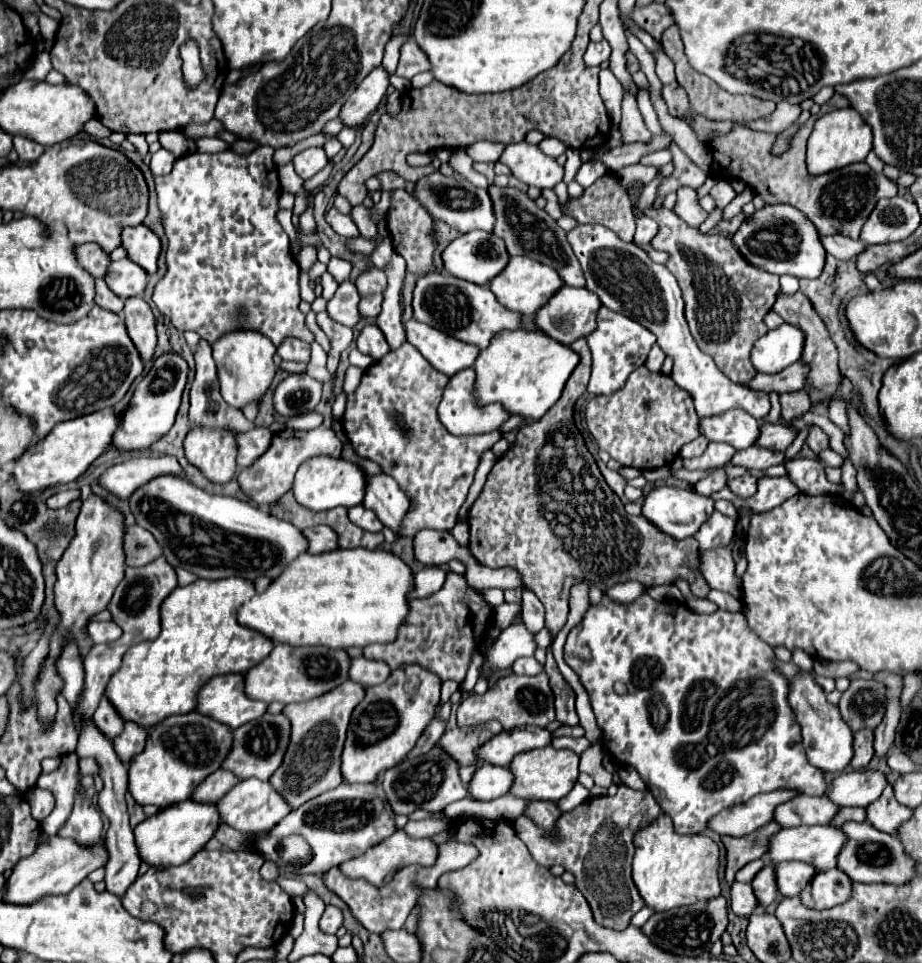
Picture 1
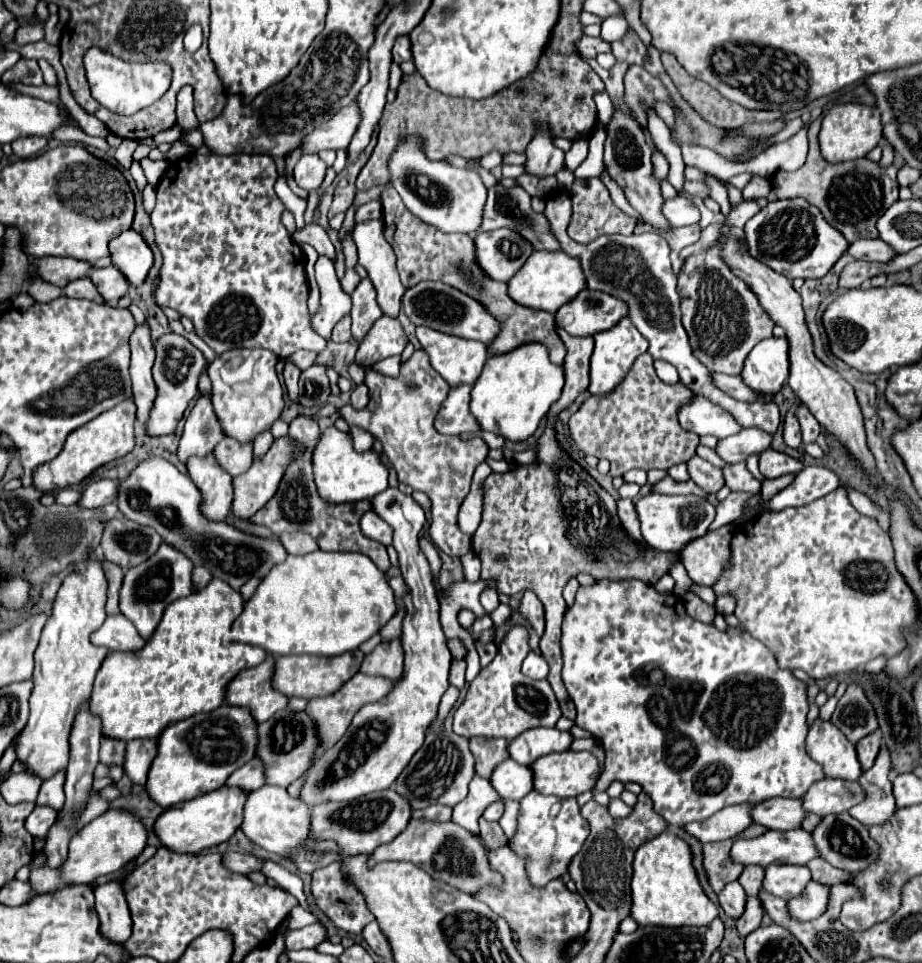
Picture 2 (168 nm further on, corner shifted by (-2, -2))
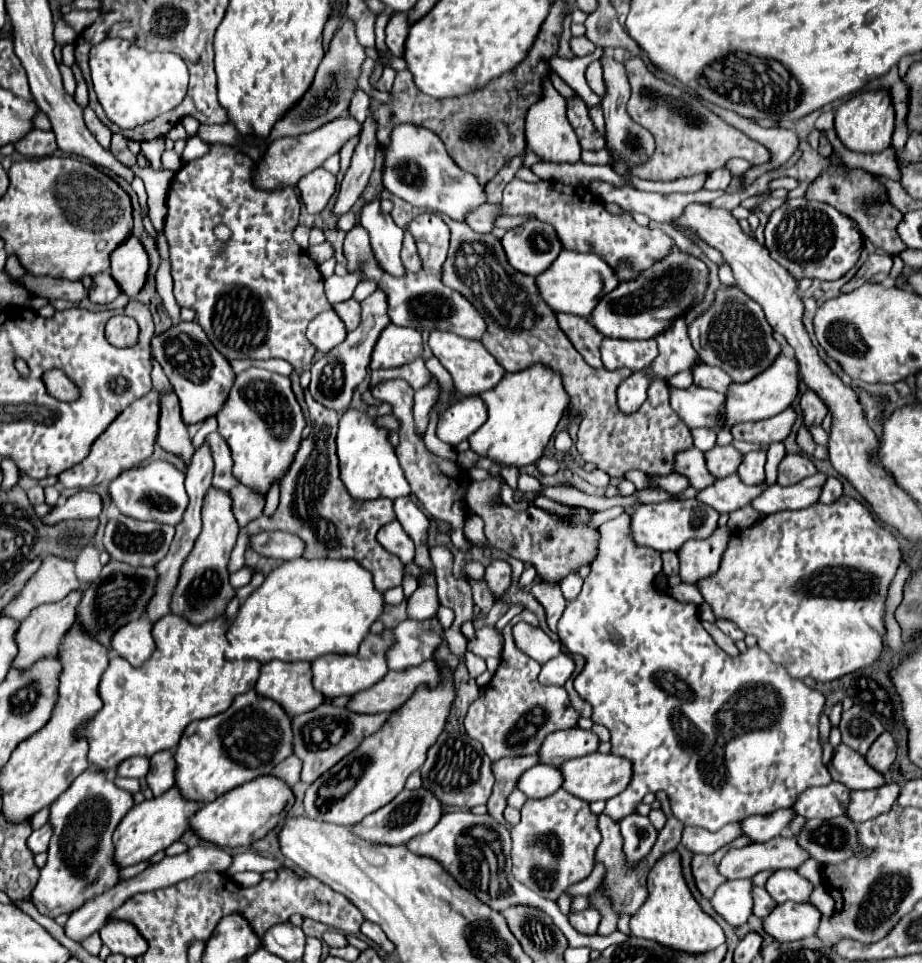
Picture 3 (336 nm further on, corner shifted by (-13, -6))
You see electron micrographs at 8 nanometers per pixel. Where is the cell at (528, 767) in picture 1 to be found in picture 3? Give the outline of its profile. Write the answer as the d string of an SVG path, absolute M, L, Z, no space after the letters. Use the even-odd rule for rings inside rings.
M591 753L587 757L577 757L577 759L569 759L565 761L561 767L563 773L563 789L583 801L599 801L599 799L611 799L613 795L621 793L627 783L631 781L631 763L623 757L615 757L615 755L603 755L603 753Z

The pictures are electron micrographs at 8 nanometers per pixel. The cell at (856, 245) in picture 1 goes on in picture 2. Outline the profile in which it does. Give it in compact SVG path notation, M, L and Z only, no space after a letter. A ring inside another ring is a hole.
M860 239L854 241L848 247L848 253L854 259L864 259L864 261L880 261L880 263L888 263L890 259L894 259L898 253L892 251L892 247L888 247L888 243L884 243L882 239Z

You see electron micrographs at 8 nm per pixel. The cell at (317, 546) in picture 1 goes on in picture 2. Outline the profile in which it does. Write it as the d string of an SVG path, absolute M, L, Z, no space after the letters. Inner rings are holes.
M280 533L278 539L290 555L304 555L318 549L316 541L308 533Z

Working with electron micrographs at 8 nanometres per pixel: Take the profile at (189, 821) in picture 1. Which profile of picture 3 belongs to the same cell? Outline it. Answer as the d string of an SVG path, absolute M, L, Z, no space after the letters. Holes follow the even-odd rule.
M271 775L253 779L245 785L239 785L227 793L223 793L219 799L203 805L197 813L189 817L189 827L193 835L197 835L203 841L209 841L219 847L241 847L251 845L254 840L261 839L267 831L279 825L279 819L287 815L287 809L293 805L293 793L291 789L281 783L279 779L273 779Z

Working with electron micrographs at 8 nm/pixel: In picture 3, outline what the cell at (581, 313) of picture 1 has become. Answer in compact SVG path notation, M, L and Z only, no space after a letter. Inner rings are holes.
M677 247L671 255L659 261L653 269L643 271L637 281L621 283L611 293L603 295L589 315L589 323L605 337L617 339L651 339L667 329L675 317L683 315L697 299L703 297L707 287L707 267L699 259L681 253Z

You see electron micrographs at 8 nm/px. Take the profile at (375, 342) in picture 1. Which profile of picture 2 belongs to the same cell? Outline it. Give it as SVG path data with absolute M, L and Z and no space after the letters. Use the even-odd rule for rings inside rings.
M384 315L372 325L372 329L360 341L356 363L374 365L390 355L400 355L406 345L408 345L408 337L400 321Z

